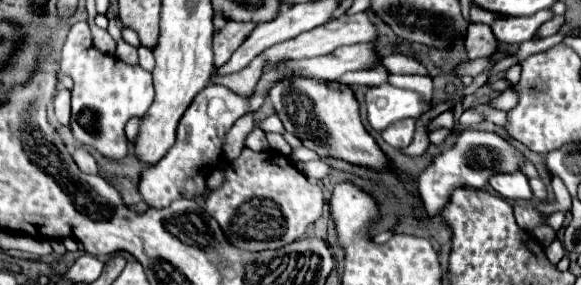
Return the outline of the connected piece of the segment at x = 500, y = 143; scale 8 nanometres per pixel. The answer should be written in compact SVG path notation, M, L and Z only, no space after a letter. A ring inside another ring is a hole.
M463 130L457 138L455 146L443 150L435 156L433 164L421 174L419 178L419 192L429 216L437 216L441 208L449 202L449 196L455 188L469 186L469 188L485 188L489 178L495 174L511 174L519 170L523 152L511 142L501 138L495 132L481 132L481 130Z

